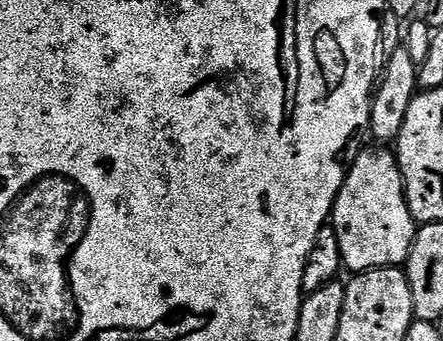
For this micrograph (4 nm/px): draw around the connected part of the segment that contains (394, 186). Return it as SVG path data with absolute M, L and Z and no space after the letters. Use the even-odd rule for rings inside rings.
M373 145L377 147L369 147L366 151L361 151L357 155L357 160L352 164L351 162L348 164L345 180L343 181L343 185L339 189L339 193L337 194L337 200L335 201L335 205L333 206L333 214L331 216L331 226L333 228L333 232L335 233L335 237L339 241L339 253L341 254L342 264L346 268L350 267L350 272L360 273L363 271L374 271L375 269L379 269L380 267L401 267L402 264L406 262L409 258L409 254L411 253L411 245L413 244L413 238L417 236L418 222L413 218L413 214L411 213L411 209L407 205L407 201L405 200L405 182L403 181L403 177L401 176L401 166L397 164L397 156L394 154L392 150L386 149L381 145Z

